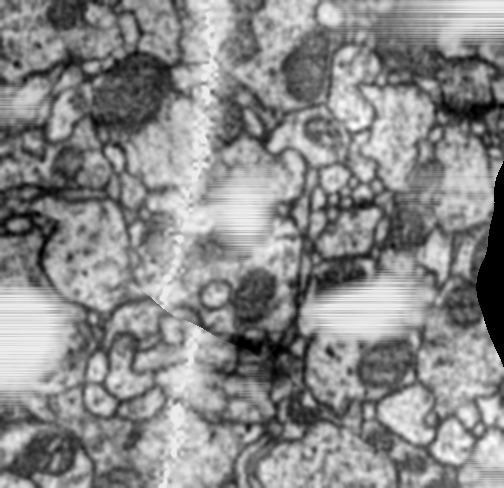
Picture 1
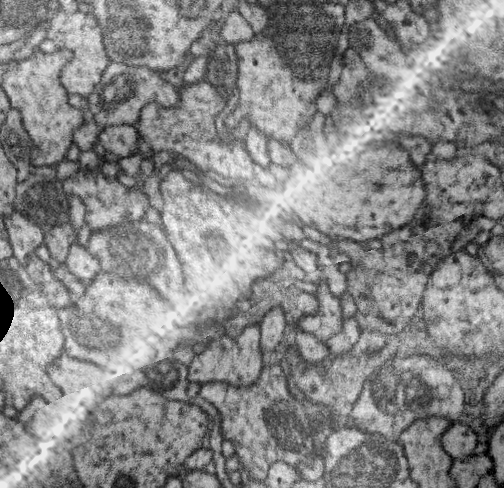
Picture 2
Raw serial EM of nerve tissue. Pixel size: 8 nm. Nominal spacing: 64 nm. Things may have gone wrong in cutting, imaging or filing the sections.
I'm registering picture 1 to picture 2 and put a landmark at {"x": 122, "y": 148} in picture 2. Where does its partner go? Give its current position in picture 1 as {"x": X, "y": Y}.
{"x": 328, "y": 191}

